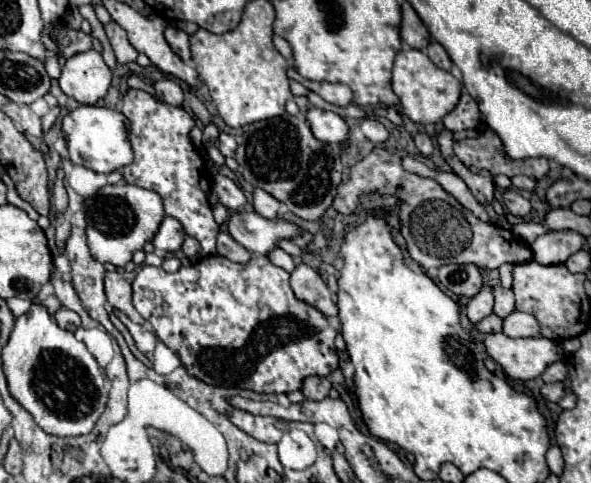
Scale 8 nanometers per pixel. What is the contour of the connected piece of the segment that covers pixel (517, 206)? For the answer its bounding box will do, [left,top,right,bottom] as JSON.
[503,190,531,216]

